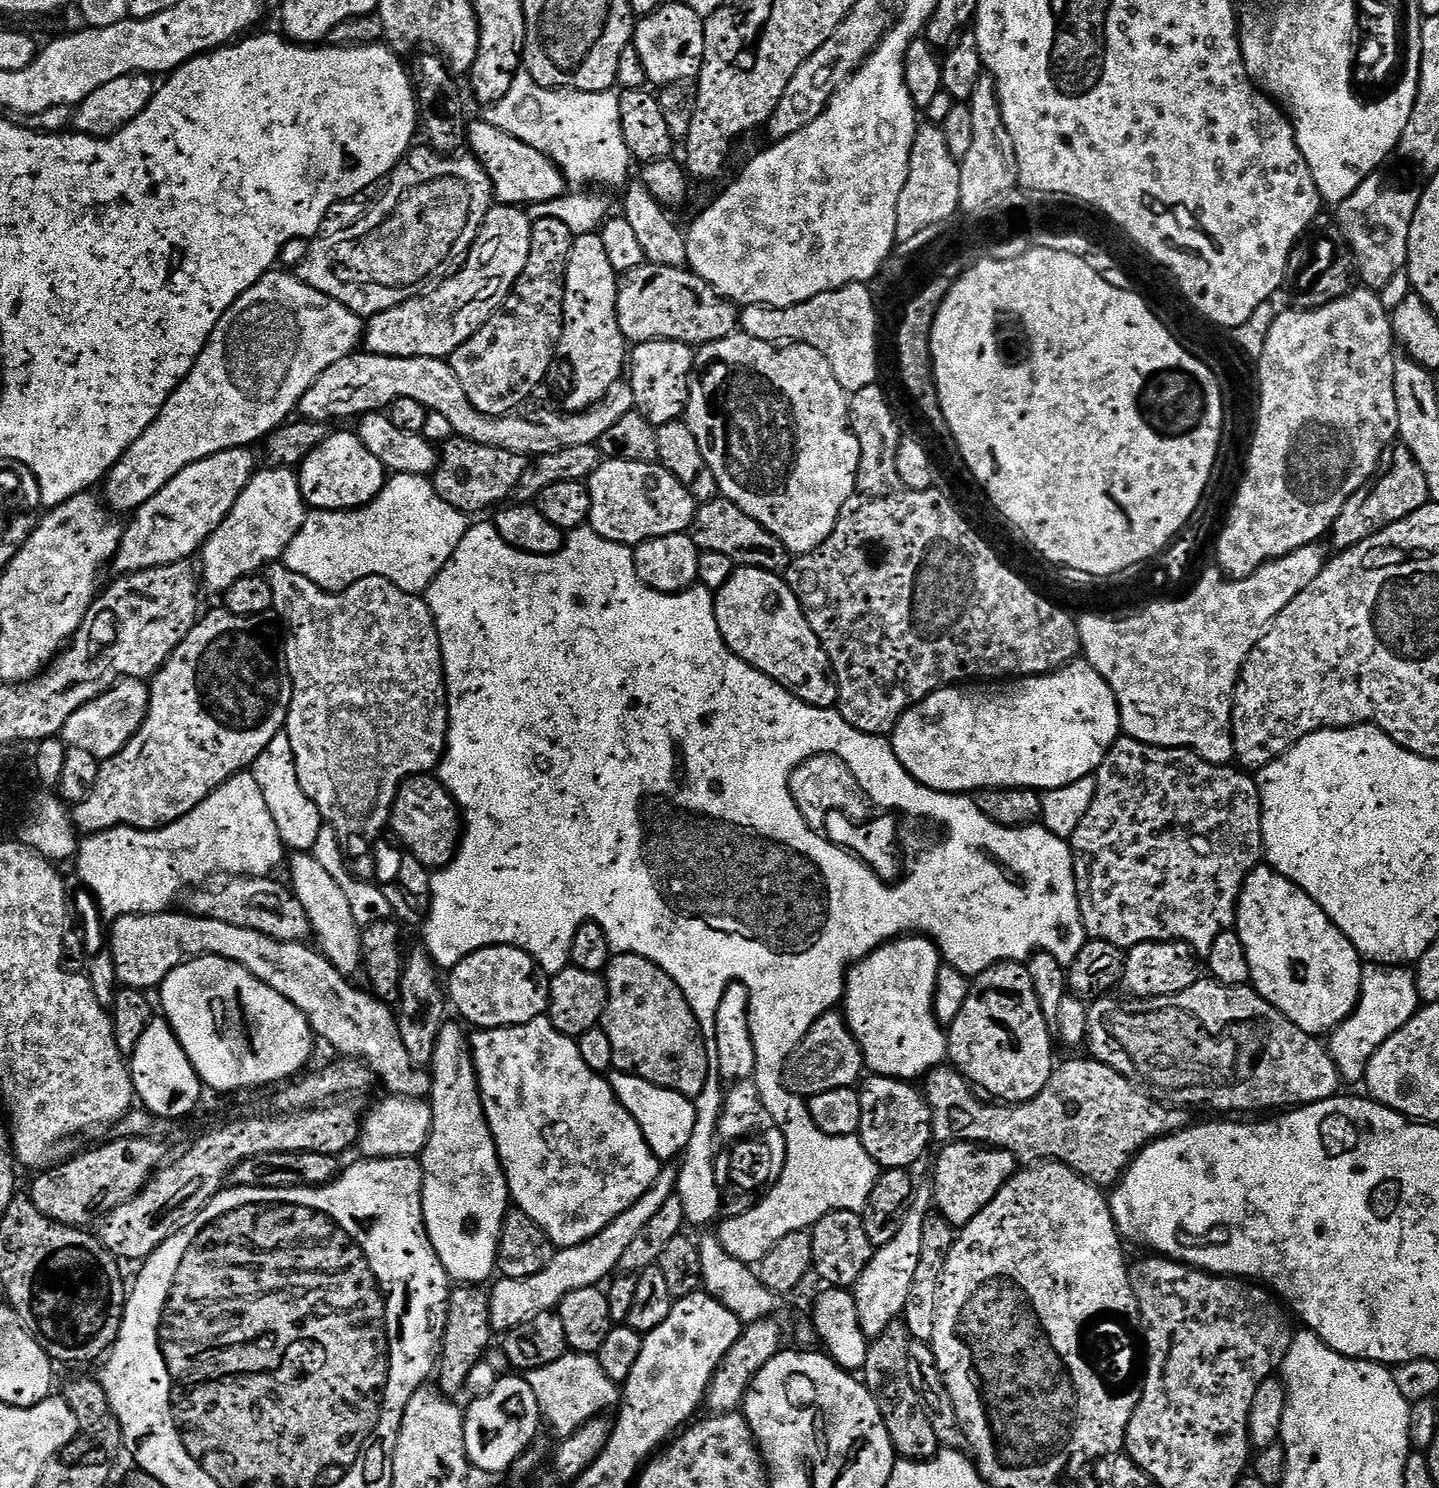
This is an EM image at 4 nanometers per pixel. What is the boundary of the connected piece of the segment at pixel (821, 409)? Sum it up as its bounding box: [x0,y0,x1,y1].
[686,334,860,556]

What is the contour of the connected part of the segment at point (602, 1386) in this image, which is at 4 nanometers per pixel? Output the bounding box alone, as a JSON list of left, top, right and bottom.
[525,1352,620,1439]

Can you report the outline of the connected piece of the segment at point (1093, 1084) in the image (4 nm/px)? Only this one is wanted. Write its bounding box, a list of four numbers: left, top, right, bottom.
[922,1059,1190,1189]

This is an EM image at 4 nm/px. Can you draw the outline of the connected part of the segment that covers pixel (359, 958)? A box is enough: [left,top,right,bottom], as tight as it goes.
[290,854,364,975]

